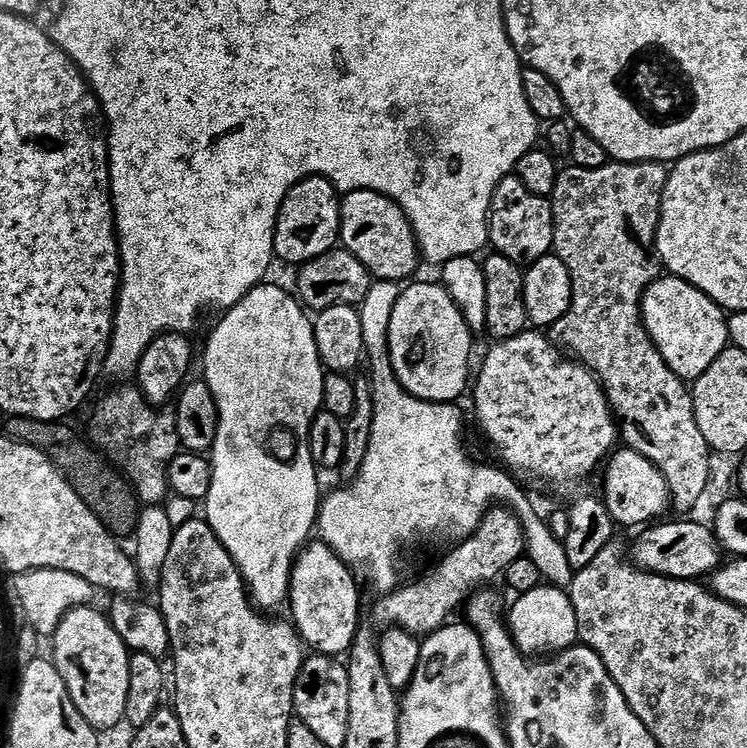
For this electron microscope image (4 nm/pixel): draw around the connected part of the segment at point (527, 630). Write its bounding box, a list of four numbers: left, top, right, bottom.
[506,586,580,657]

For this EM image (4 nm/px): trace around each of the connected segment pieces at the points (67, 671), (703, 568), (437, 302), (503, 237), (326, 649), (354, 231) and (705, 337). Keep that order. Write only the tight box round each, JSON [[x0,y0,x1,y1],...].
[[50,606,130,728],[631,518,726,582],[390,283,474,404],[490,175,556,266],[290,542,362,658],[340,192,422,282],[642,274,729,382]]

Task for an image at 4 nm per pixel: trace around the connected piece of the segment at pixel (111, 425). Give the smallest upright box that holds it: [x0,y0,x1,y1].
[86,382,182,506]

